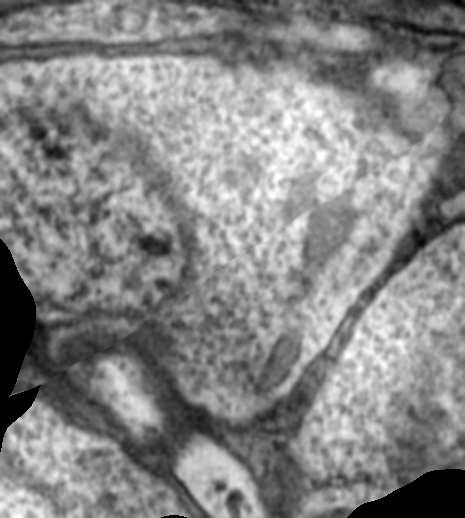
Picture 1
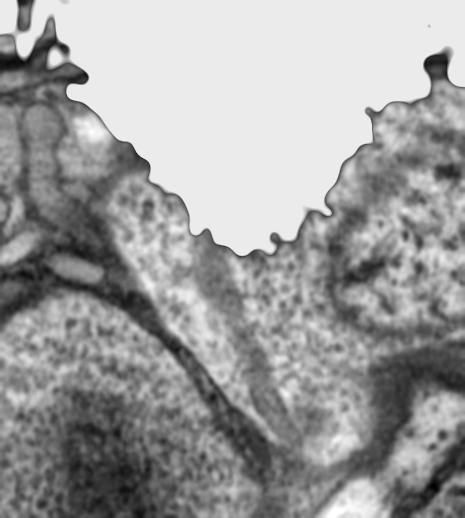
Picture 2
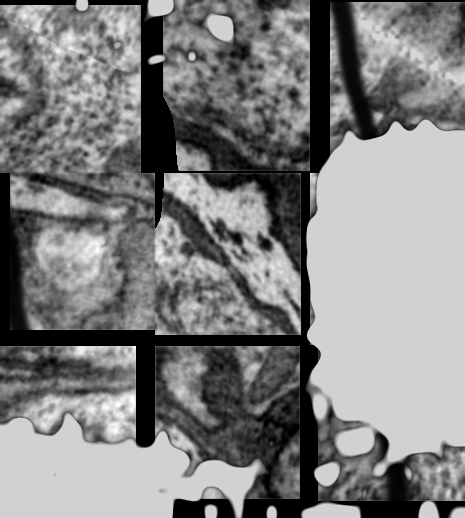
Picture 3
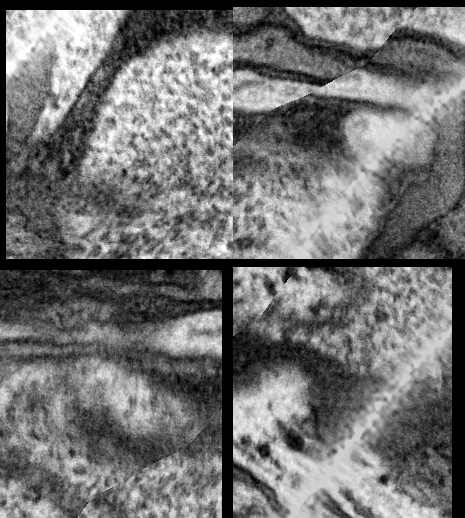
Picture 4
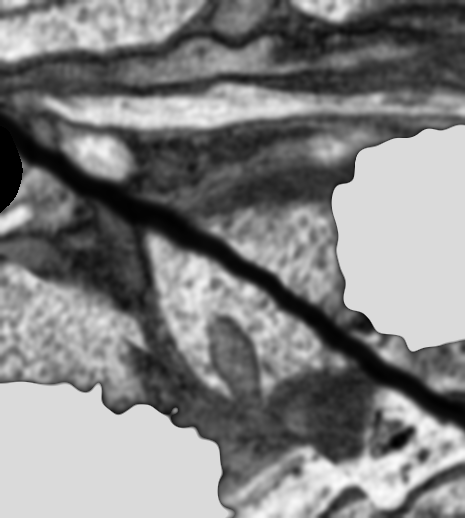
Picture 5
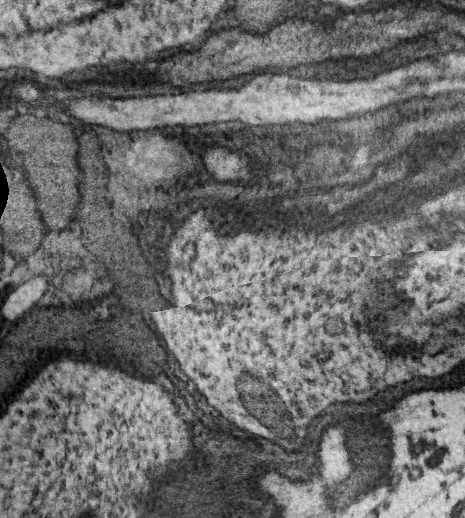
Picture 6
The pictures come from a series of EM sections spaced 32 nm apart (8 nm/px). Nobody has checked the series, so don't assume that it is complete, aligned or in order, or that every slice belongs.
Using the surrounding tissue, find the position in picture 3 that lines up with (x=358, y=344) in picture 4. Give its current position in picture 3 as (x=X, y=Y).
(x=21, y=146)

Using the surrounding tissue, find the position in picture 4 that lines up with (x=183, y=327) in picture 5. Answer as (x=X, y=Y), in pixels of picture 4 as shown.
(x=78, y=62)

